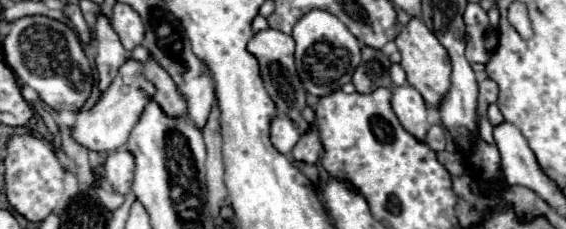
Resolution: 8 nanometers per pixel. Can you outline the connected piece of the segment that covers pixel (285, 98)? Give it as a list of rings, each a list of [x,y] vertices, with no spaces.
[[[265,29],[259,31],[257,35],[253,35],[253,39],[247,45],[249,53],[255,55],[259,59],[261,65],[261,77],[265,81],[265,87],[271,95],[271,99],[275,101],[279,115],[285,115],[289,119],[293,119],[295,123],[301,121],[301,111],[305,109],[305,97],[307,91],[301,85],[301,79],[297,77],[297,69],[295,69],[295,61],[293,61],[293,53],[295,53],[295,41],[291,35],[277,31],[277,29]]]

